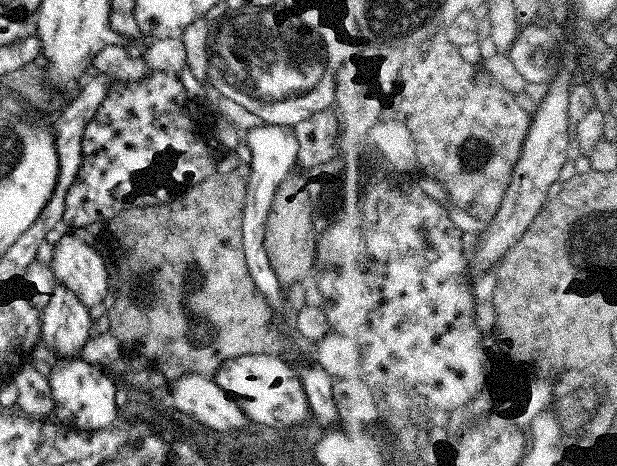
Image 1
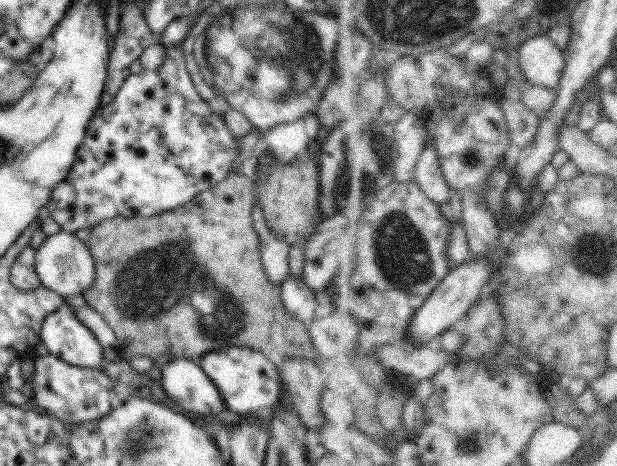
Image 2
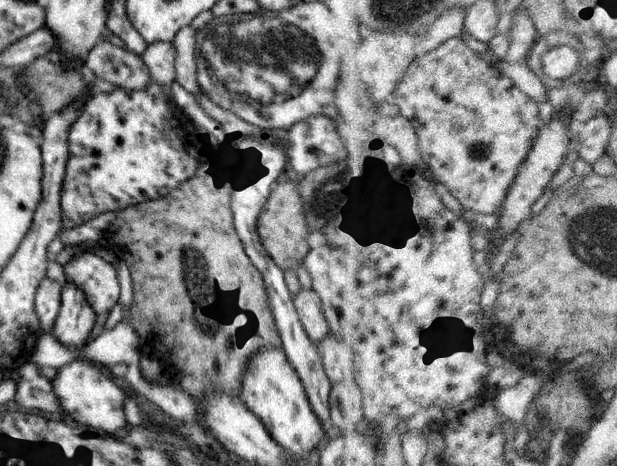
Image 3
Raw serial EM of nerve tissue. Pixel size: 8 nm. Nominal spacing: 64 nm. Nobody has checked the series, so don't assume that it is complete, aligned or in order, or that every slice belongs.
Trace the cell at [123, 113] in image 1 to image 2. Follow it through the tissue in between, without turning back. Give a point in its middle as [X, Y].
[147, 152]

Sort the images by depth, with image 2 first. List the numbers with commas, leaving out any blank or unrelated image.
2, 1, 3

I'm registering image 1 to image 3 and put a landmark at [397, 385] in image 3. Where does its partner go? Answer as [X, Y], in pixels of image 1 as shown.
[409, 386]

